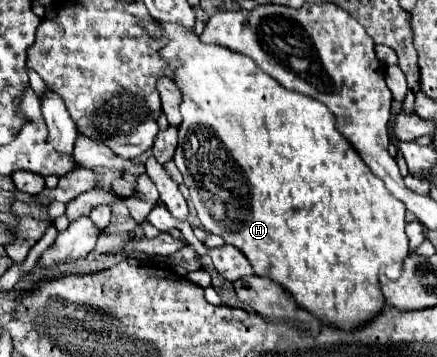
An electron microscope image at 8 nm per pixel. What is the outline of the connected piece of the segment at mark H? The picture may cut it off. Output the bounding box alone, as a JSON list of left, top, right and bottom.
[142,20,408,328]

